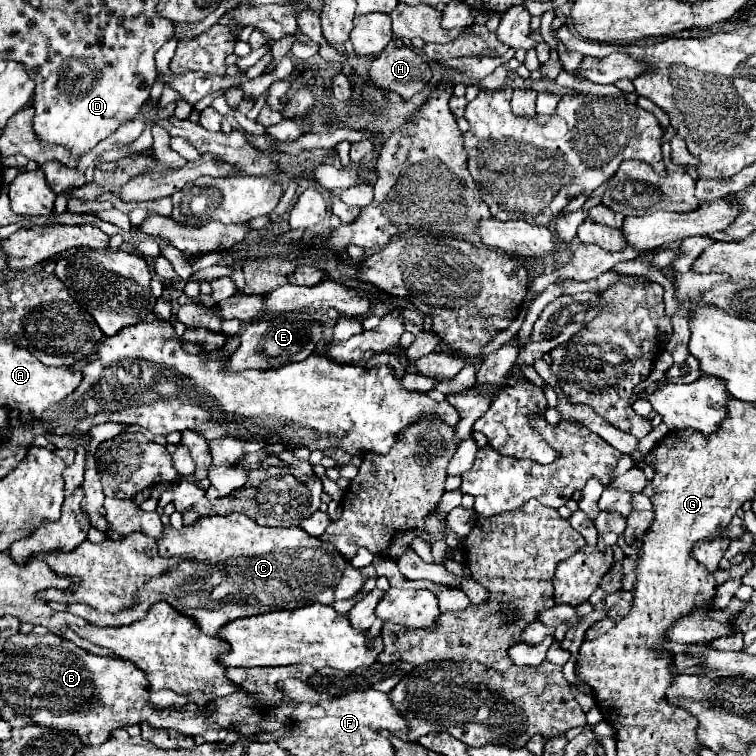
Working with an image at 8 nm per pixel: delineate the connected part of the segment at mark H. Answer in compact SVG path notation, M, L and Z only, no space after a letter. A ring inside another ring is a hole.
M386 48L380 56L376 56L374 60L370 60L370 78L380 86L380 88L388 88L392 92L398 92L402 98L412 98L418 92L424 90L424 86L430 82L432 78L432 70L426 64L426 60L414 50L414 48Z

